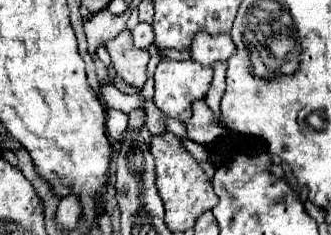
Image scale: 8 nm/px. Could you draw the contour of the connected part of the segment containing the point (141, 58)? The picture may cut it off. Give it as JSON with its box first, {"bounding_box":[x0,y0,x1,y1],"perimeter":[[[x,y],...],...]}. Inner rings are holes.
{"bounding_box":[107,31,149,89],"perimeter":[[[123,31],[119,37],[107,43],[107,51],[113,61],[113,69],[117,75],[137,87],[143,89],[147,81],[147,63],[149,63],[149,53],[143,49],[135,49],[131,43],[131,33]]]}

